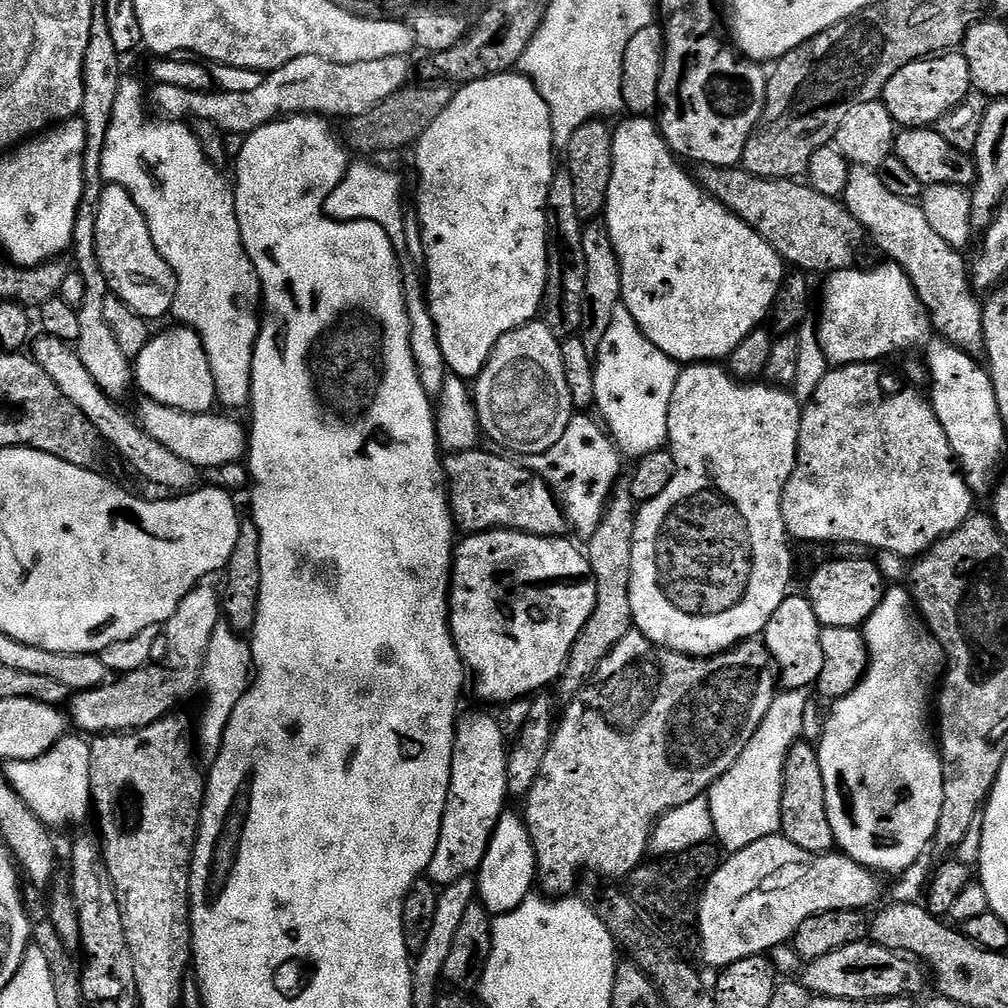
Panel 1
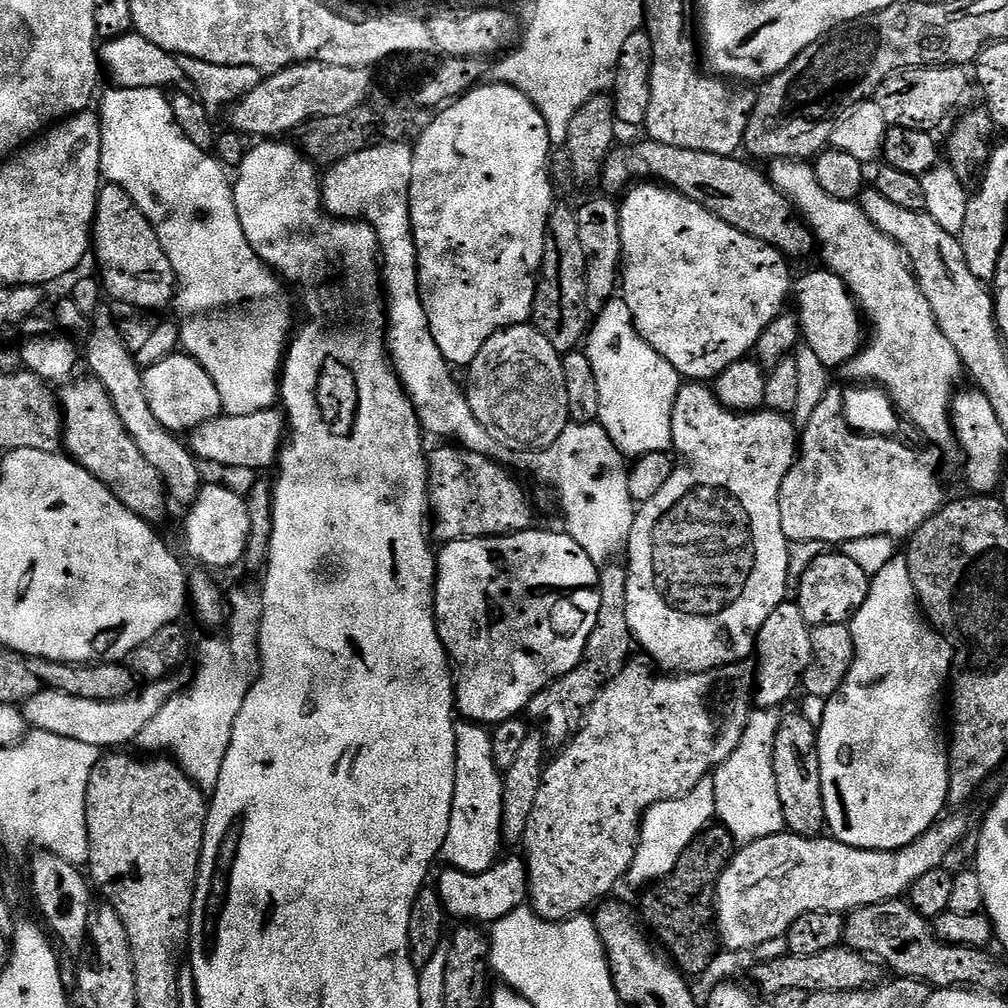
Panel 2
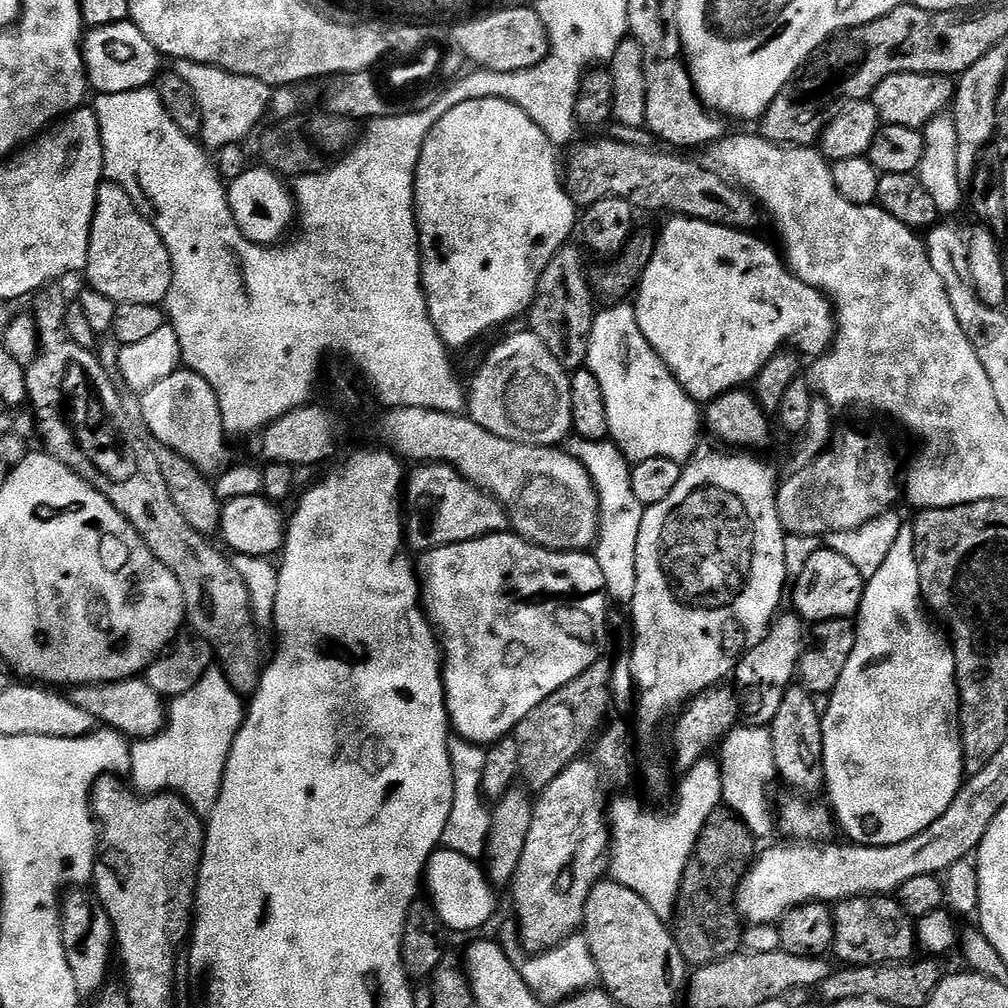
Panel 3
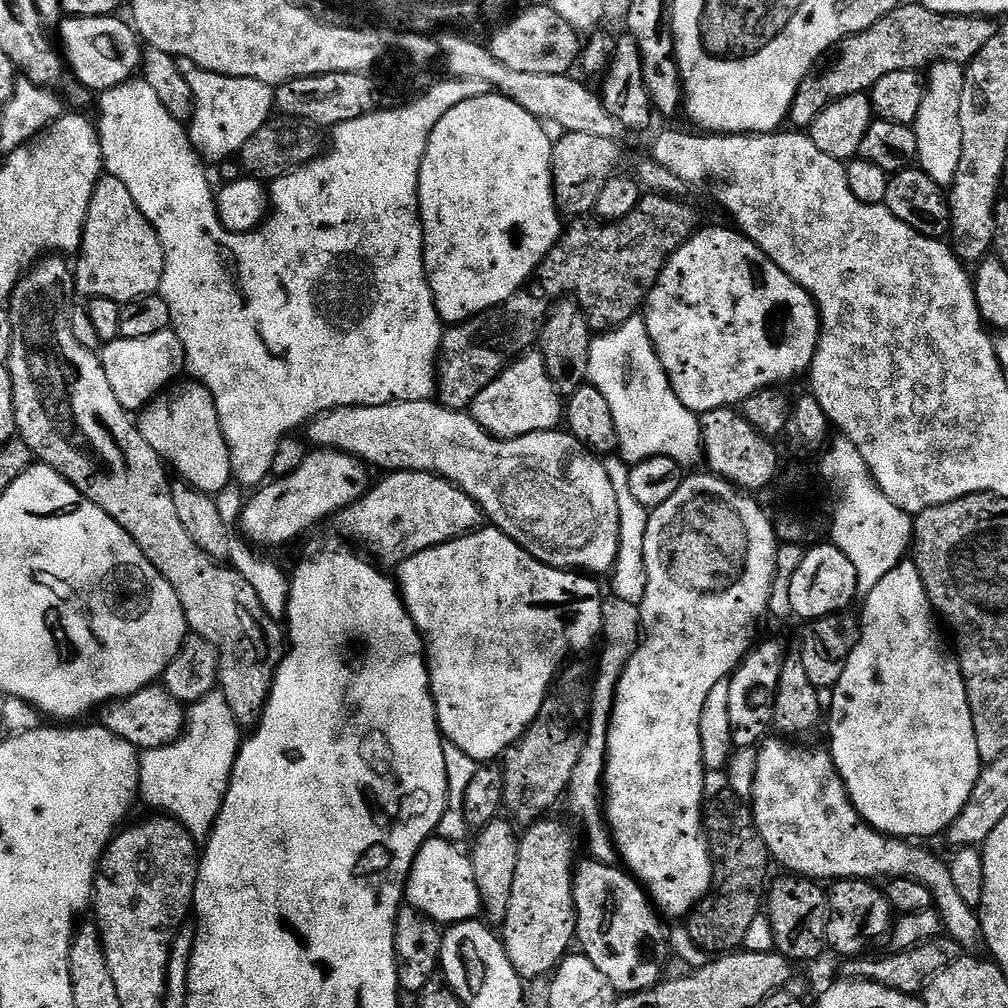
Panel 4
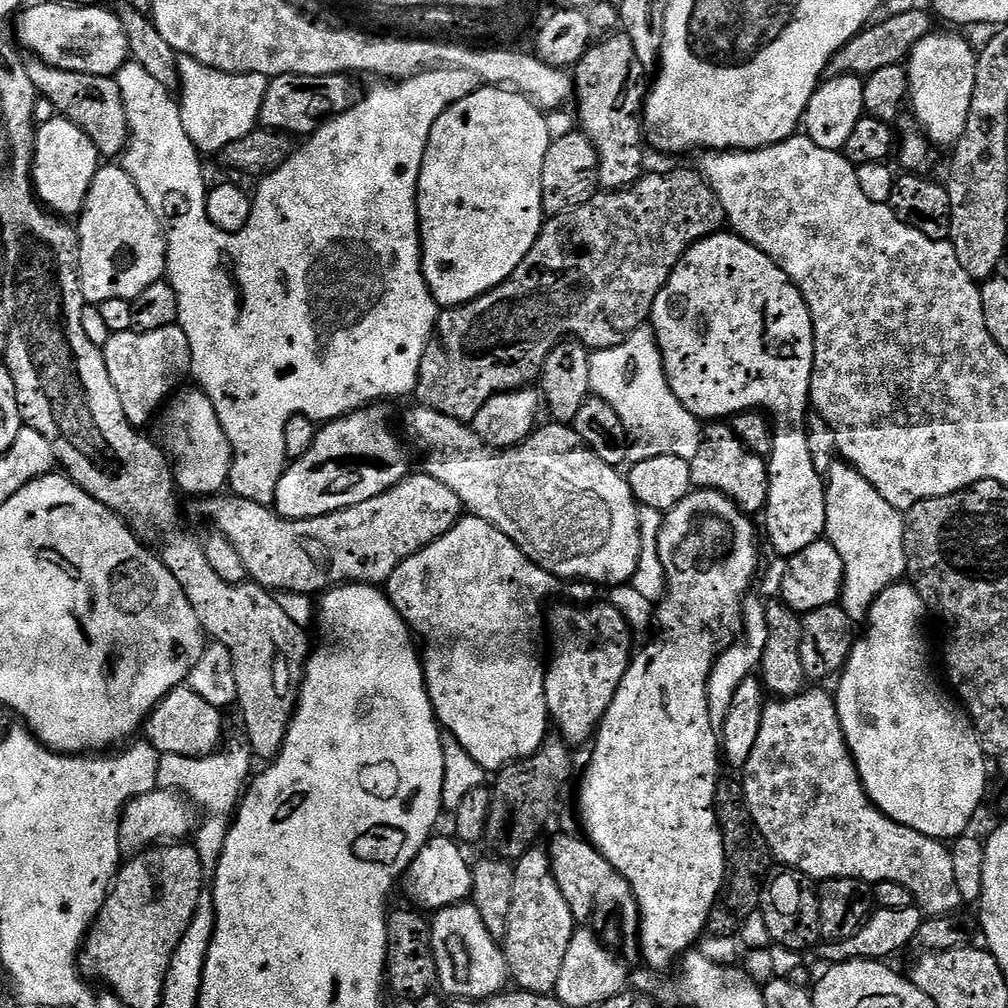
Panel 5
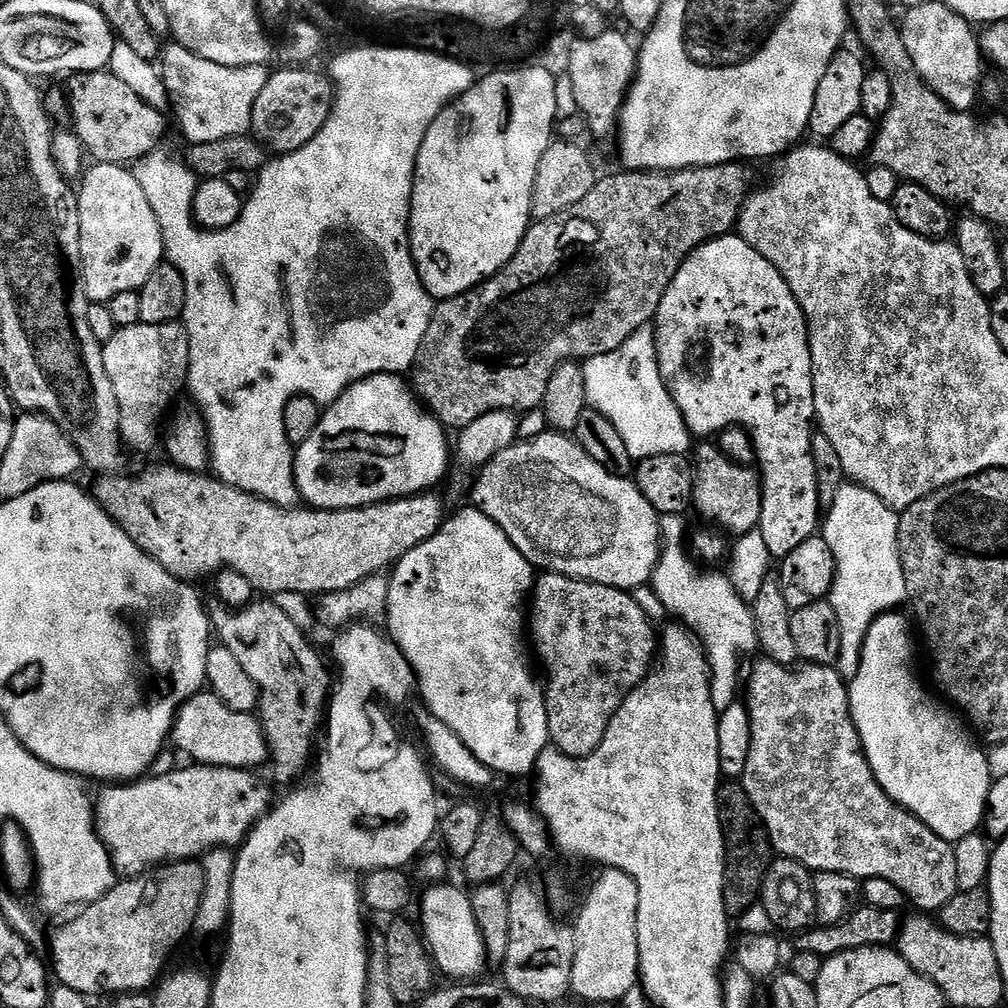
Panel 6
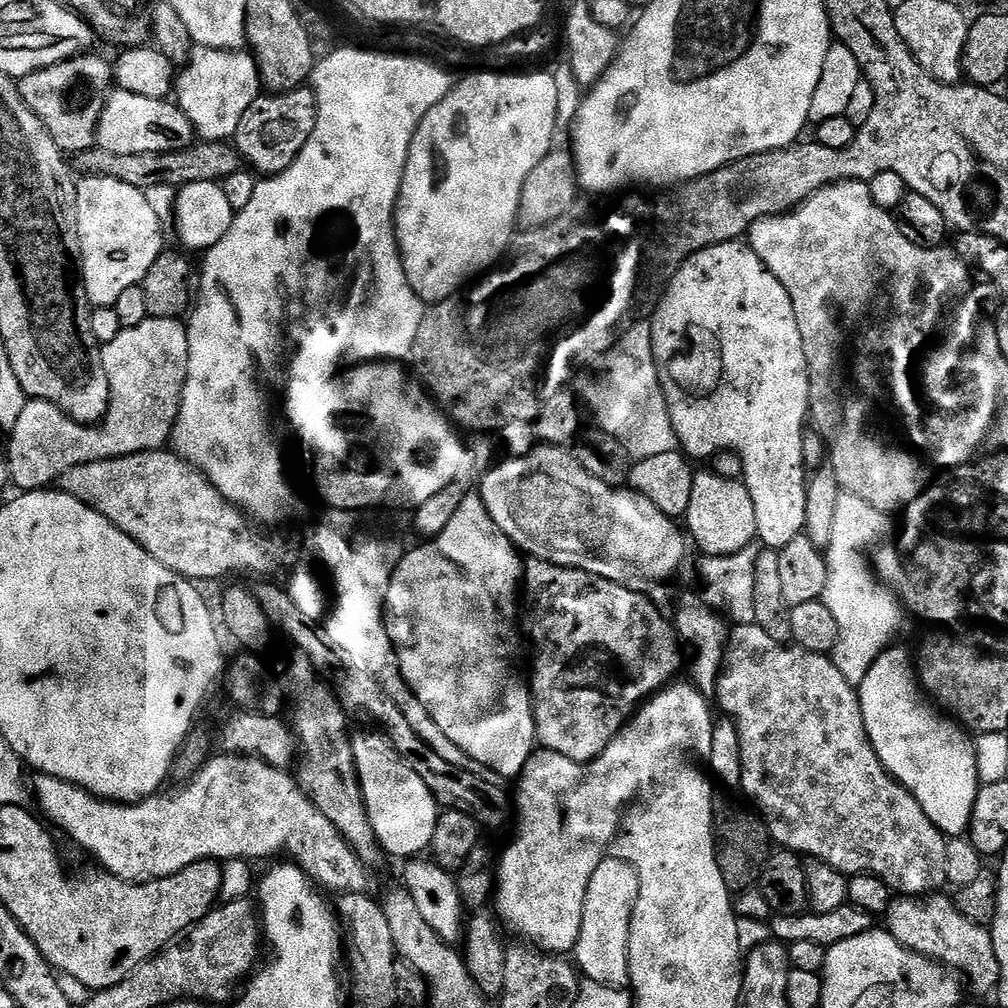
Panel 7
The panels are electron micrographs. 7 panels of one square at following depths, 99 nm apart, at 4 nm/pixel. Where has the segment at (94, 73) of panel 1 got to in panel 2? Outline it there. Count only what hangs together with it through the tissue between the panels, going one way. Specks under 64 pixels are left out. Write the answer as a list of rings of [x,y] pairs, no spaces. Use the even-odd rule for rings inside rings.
[[[100,314],[95,317],[90,331],[86,337],[88,344],[88,368],[91,375],[110,394],[110,402],[114,402],[114,410],[118,418],[122,418],[122,426],[134,438],[134,446],[142,450],[142,458],[158,470],[158,474],[164,483],[164,491],[173,501],[176,500],[183,506],[190,506],[200,496],[202,479],[200,480],[200,468],[192,449],[184,444],[179,435],[167,432],[166,429],[154,418],[150,411],[150,404],[146,402],[146,390],[144,389],[144,373],[141,365],[136,363],[135,355],[126,346],[126,342],[120,333],[119,323],[110,317]]]

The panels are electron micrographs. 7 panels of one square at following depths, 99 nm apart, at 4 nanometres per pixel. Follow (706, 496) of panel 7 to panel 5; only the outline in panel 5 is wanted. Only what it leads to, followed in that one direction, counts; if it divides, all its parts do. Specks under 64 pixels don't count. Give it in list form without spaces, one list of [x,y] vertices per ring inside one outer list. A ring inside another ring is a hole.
[[[708,422],[703,425],[698,454],[692,461],[692,482],[697,489],[709,488],[733,500],[745,514],[763,513],[770,494],[768,460],[751,451],[728,422]]]

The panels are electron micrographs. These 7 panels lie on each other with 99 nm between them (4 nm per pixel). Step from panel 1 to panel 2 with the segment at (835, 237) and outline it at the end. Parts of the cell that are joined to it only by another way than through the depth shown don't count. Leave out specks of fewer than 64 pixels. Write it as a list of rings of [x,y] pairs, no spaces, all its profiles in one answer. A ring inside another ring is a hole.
[[[641,140],[641,144],[633,148],[616,146],[606,157],[598,179],[599,186],[608,191],[605,193],[620,194],[637,182],[655,182],[690,198],[690,202],[698,202],[698,206],[710,210],[710,214],[722,218],[722,222],[734,226],[734,230],[742,230],[742,234],[750,234],[750,238],[758,238],[777,248],[785,258],[808,256],[811,252],[813,255],[817,243],[811,228],[771,179],[751,168],[756,166],[743,164],[736,156],[706,154],[706,150],[682,150],[682,146],[662,146],[662,142]]]

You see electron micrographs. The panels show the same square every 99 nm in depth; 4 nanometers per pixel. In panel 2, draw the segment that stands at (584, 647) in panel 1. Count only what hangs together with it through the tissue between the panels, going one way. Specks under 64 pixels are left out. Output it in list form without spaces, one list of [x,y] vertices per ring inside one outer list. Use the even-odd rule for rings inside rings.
[[[609,562],[600,568],[600,605],[598,606],[598,622],[586,642],[584,657],[566,674],[550,682],[541,692],[532,696],[526,709],[529,721],[544,724],[542,735],[549,745],[563,746],[576,735],[584,718],[585,710],[596,701],[600,689],[612,677],[617,676],[629,663],[628,656],[634,649],[630,622],[626,618],[626,586],[628,585],[628,569],[623,563]]]

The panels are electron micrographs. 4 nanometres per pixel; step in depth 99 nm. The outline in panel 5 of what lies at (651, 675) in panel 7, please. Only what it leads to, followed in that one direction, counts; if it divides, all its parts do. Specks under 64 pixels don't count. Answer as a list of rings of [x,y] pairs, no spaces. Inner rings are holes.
[[[592,602],[587,606],[567,603],[558,605],[546,616],[546,628],[548,624],[552,631],[552,664],[550,660],[544,673],[546,706],[555,731],[556,728],[560,731],[559,739],[569,746],[584,746],[597,735],[606,710],[633,662],[634,633],[610,602]]]

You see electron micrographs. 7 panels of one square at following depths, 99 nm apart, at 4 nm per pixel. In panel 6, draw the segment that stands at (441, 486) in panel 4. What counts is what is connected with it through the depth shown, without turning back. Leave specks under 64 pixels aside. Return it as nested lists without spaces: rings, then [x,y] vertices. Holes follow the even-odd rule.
[[[171,462],[163,463],[164,464],[156,464],[153,468],[148,468],[145,472],[138,473],[137,476],[124,476],[125,474],[101,475],[99,479],[97,479],[100,481],[96,484],[94,499],[96,503],[99,504],[100,509],[102,509],[146,555],[154,558],[154,562],[158,562],[158,566],[165,568],[171,576],[176,577],[176,579],[181,582],[200,580],[203,576],[212,578],[215,577],[216,573],[229,568],[238,574],[242,574],[242,578],[247,578],[248,581],[251,582],[253,589],[260,594],[275,594],[278,592],[303,592],[305,594],[324,592],[323,594],[331,594],[334,592],[348,592],[353,586],[360,584],[363,580],[369,580],[372,576],[387,573],[402,557],[410,554],[410,550],[414,550],[414,546],[418,546],[422,542],[434,538],[434,534],[438,534],[438,530],[444,525],[446,519],[446,511],[444,512],[445,497],[443,495],[441,495],[442,497],[435,496],[437,493],[432,490],[420,492],[417,496],[402,496],[398,500],[384,500],[380,504],[371,504],[365,508],[343,508],[342,510],[330,510],[329,512],[311,506],[283,508],[277,504],[266,502],[254,494],[238,490],[234,486],[230,486],[226,482],[216,479],[215,475],[205,474],[204,472],[191,472],[185,468],[177,468],[176,465]]]

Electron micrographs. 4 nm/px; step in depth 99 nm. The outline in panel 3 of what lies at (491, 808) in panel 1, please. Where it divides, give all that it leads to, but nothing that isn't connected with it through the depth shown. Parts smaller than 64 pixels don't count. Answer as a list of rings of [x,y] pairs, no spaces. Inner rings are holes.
[[[463,738],[448,741],[448,753],[452,755],[452,773],[454,774],[454,802],[452,818],[444,833],[443,843],[452,852],[463,856],[480,858],[486,852],[486,833],[490,828],[490,808],[482,791],[482,770],[484,769],[485,749]]]

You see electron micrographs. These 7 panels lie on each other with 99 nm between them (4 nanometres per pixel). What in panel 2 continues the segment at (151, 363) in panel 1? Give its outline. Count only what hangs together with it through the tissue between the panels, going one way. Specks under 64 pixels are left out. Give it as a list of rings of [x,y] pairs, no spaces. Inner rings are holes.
[[[187,354],[167,356],[156,364],[147,365],[143,369],[143,373],[146,402],[150,404],[150,411],[154,414],[154,418],[158,418],[158,422],[162,424],[167,432],[191,434],[198,426],[202,426],[213,420],[215,416],[221,415],[222,409],[218,398],[218,386],[214,386],[210,374],[206,374],[206,370],[202,370],[202,366],[193,356]]]

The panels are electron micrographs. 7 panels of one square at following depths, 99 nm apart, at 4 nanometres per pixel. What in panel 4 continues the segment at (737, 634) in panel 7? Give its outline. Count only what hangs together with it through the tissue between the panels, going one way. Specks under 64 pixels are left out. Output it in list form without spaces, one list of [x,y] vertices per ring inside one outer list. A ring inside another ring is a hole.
[[[768,738],[763,741],[755,749],[756,754],[756,773],[754,774],[754,786],[752,787],[752,794],[750,797],[750,807],[752,810],[752,816],[756,820],[756,825],[760,831],[760,836],[766,842],[768,847],[768,855],[773,861],[776,860],[778,863],[784,867],[789,873],[795,874],[797,876],[803,876],[805,878],[811,878],[817,882],[835,882],[838,880],[866,880],[869,882],[875,881],[877,878],[875,876],[884,876],[883,878],[895,878],[901,876],[902,878],[910,878],[914,882],[922,882],[922,886],[926,886],[926,890],[932,892],[932,903],[937,912],[940,913],[940,918],[942,921],[942,928],[945,933],[951,939],[955,940],[957,944],[960,945],[961,949],[968,950],[972,948],[977,943],[978,945],[982,940],[982,933],[980,931],[980,917],[971,908],[971,906],[964,900],[960,895],[958,895],[958,890],[954,890],[954,878],[950,878],[950,870],[948,869],[948,864],[945,861],[940,861],[938,857],[931,856],[924,848],[915,848],[915,843],[909,842],[904,838],[897,838],[891,834],[885,834],[876,831],[876,829],[871,828],[862,817],[858,814],[858,810],[852,804],[852,799],[848,797],[848,788],[844,784],[844,779],[840,777],[840,772],[836,769],[835,762],[832,761],[832,753],[827,747],[824,748],[807,748],[804,744],[796,744],[800,742],[793,742],[788,738],[776,738],[780,740],[772,740],[773,738]]]

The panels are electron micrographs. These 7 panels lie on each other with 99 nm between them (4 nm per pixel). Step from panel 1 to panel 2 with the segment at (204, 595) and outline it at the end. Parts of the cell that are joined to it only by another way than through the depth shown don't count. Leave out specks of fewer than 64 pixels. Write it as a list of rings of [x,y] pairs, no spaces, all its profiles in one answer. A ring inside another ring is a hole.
[[[152,682],[144,686],[141,692],[139,689],[133,695],[110,702],[74,698],[53,688],[44,688],[36,692],[34,698],[24,701],[24,723],[29,729],[38,732],[58,734],[58,738],[74,738],[74,742],[86,742],[101,750],[116,750],[119,744],[131,745],[138,734],[142,734],[142,729],[158,715],[158,710],[166,706],[169,693],[164,692],[164,686],[163,683]]]

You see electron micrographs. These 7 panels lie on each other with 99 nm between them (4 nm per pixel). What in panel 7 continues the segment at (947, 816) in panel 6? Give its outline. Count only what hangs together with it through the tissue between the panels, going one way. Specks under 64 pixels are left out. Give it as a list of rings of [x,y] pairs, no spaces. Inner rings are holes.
[[[889,646],[884,649],[882,655],[874,662],[874,666],[870,666],[870,670],[864,676],[864,681],[858,685],[860,693],[860,705],[862,706],[862,718],[866,722],[866,734],[870,738],[870,742],[874,746],[874,750],[878,754],[878,758],[882,762],[884,769],[892,775],[893,778],[917,800],[922,806],[922,810],[926,810],[926,818],[930,818],[930,822],[934,822],[934,826],[943,832],[945,837],[960,838],[967,833],[968,823],[970,822],[970,814],[974,810],[974,798],[980,789],[980,775],[978,774],[978,766],[976,765],[976,746],[973,737],[951,715],[945,714],[929,697],[926,695],[919,679],[918,668],[914,663],[914,656],[907,652],[904,648],[896,648],[897,646]]]

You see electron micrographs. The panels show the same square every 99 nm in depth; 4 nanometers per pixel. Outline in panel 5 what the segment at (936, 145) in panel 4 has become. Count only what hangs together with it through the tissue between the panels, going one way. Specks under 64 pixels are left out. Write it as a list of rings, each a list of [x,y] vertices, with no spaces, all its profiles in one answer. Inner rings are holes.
[[[932,30],[913,46],[906,57],[908,69],[908,91],[910,93],[910,112],[916,115],[921,129],[933,141],[955,146],[962,138],[962,130],[966,130],[966,118],[970,114],[970,98],[974,98],[974,74],[976,73],[977,49],[971,48],[960,36],[952,32]]]

